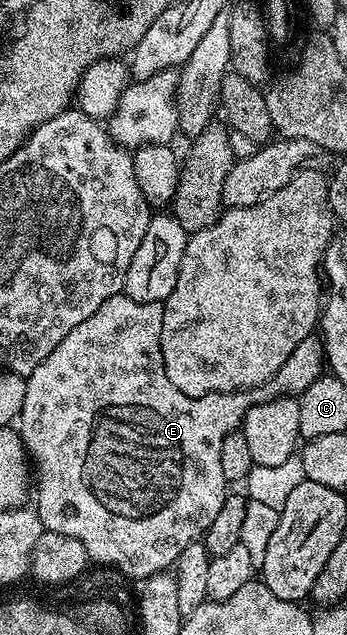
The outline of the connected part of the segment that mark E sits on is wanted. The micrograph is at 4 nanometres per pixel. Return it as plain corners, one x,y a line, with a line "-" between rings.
126,293
114,294
112,298
105,300
105,304
101,304
101,308
97,308
97,312
93,312
93,316
89,316
89,320
81,320
81,324
77,324
77,328
73,328
73,332
69,332
69,336
65,336
65,340
61,340
61,344
57,344
57,348
53,348
53,352
49,352
49,356
45,356
45,360
41,360
41,364
37,364
37,368
26,375
25,404
17,419
19,436
33,463
33,502
35,498
34,505
43,522
43,529
52,530
61,536
73,536
73,540
81,540
92,563
120,570
128,580
146,580
154,574
170,571
181,552
185,552
189,544
200,541
206,535
209,524
213,524
217,512
221,512
221,504
225,504
229,493
229,483
221,470
222,441
242,427
243,418
249,408
257,402
268,402
270,398
303,394
305,388
309,388
309,384
313,384
313,380
317,380
325,370
323,343
318,337
312,336
301,340
301,344
293,348
289,360
285,360
285,364
281,364
281,368
277,368
274,376
262,386
256,386
254,390
234,390
228,394
206,394
200,398
190,398
165,376
159,347
162,323
163,303
138,302
128,298

